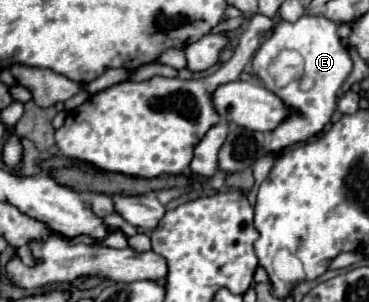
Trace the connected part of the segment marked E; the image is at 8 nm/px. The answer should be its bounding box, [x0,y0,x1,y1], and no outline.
[253,16,353,152]

